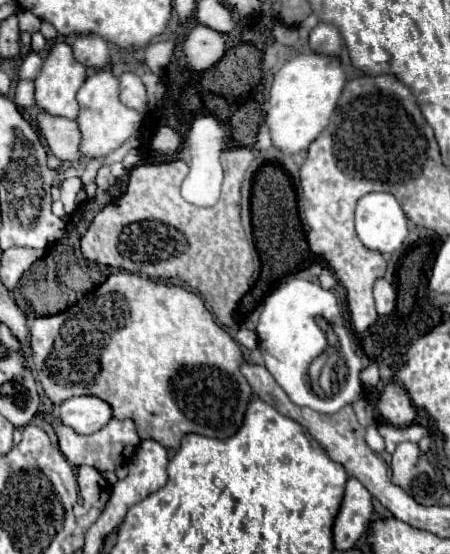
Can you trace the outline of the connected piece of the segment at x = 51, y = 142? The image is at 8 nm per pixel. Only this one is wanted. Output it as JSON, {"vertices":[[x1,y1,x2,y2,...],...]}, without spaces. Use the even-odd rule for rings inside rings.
{"vertices":[[48,112,38,114,38,130,46,138,50,152,60,160,76,162,80,160,78,144,80,144,80,130,74,120,52,116]]}

